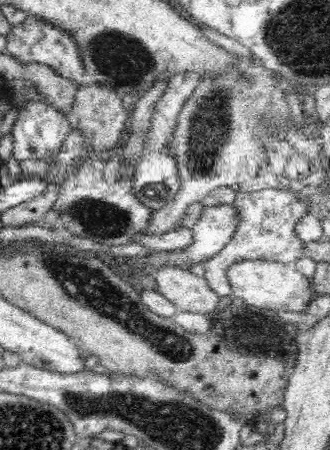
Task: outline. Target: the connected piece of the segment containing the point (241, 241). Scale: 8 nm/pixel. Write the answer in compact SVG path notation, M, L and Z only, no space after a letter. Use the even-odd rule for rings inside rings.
M267 188L253 193L238 192L234 204L242 213L242 222L236 234L229 243L203 261L204 278L212 292L217 297L231 295L229 282L223 275L223 269L228 264L235 263L237 259L271 259L293 265L299 257L303 256L304 243L295 234L295 225L304 213L308 212L307 206L299 202L297 198L279 188Z

